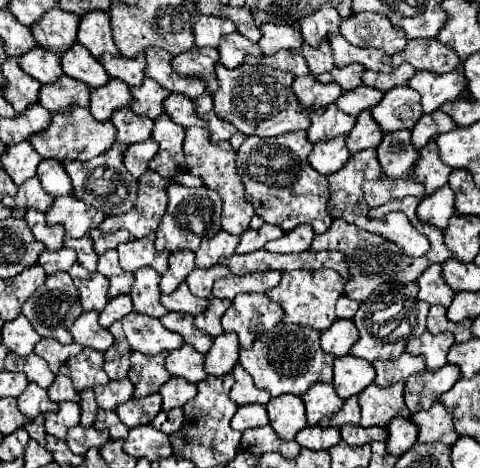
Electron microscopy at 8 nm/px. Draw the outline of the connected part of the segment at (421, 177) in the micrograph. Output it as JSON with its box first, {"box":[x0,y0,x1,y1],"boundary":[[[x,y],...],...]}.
{"box":[411,140,451,196],"boundary":[[[431,140],[425,148],[419,150],[419,158],[411,170],[411,178],[425,186],[425,196],[431,196],[433,192],[447,184],[449,172],[451,168],[441,162],[437,144],[435,140]]]}

